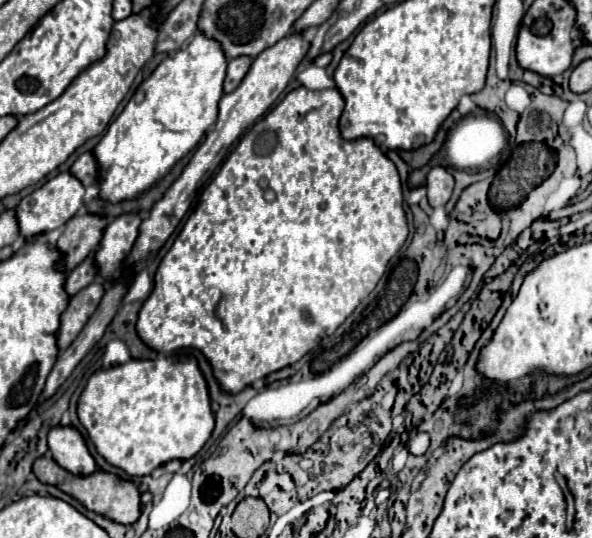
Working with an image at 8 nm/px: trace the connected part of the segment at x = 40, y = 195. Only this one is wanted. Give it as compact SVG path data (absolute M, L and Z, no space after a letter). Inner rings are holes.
M62 172L62 174L54 176L44 186L40 186L32 194L24 196L20 200L20 204L16 206L16 220L18 220L20 236L34 238L34 236L58 230L80 210L82 198L84 198L84 186L70 172Z

